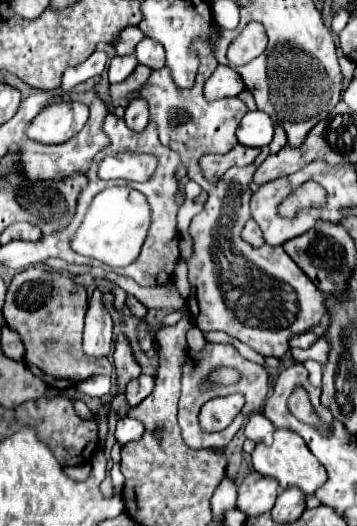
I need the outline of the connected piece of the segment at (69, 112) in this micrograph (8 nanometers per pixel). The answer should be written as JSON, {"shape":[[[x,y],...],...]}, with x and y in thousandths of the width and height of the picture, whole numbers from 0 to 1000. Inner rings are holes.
{"shape":[[[193,192],[137,200],[87,230],[76,241],[76,260],[126,276],[182,272],[232,245],[244,222],[249,207],[232,196]]]}

